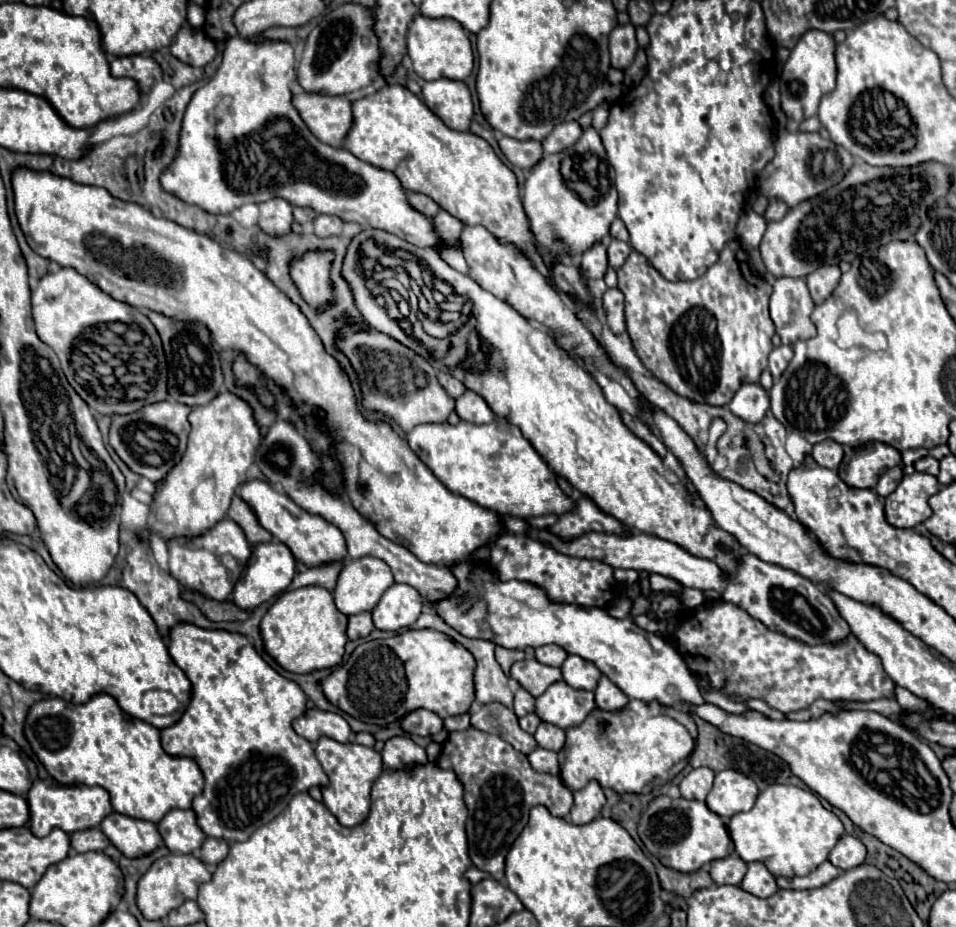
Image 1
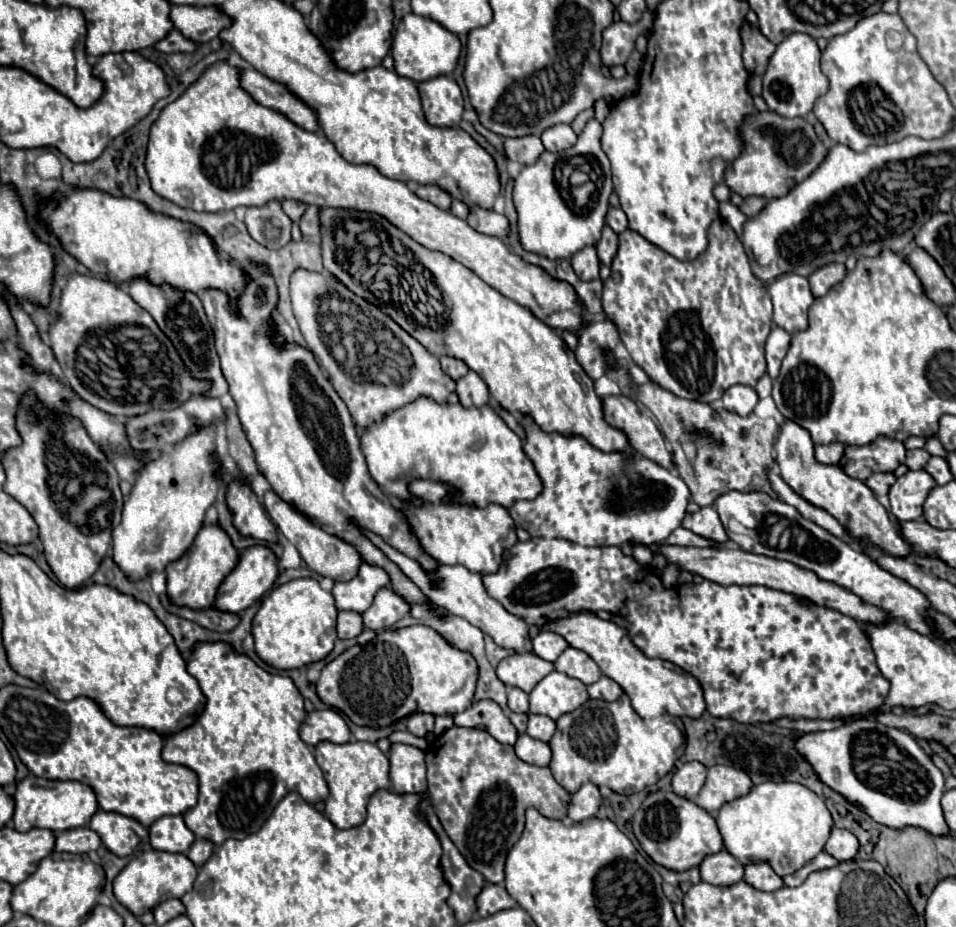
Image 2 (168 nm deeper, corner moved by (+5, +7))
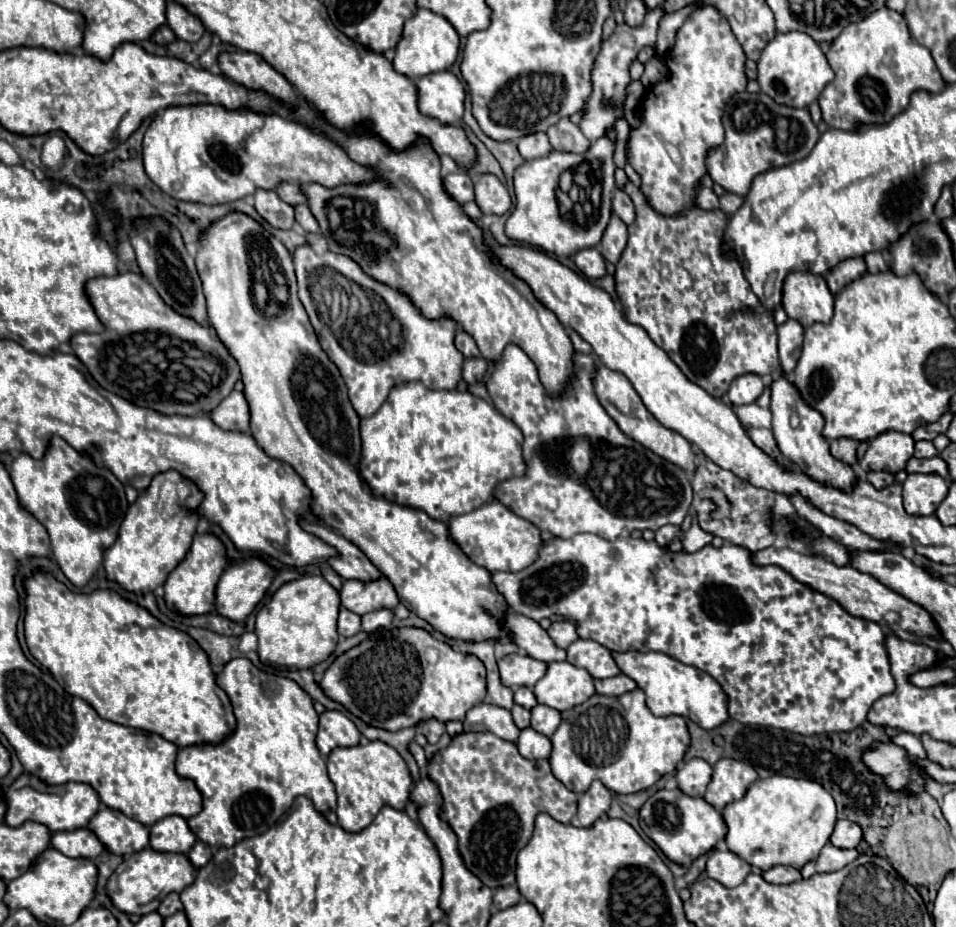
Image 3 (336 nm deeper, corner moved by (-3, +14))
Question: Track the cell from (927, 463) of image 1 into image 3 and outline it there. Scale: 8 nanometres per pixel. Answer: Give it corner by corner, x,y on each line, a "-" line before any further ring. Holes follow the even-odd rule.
918,441
916,443
916,451
914,451
914,457
936,457
938,451
936,447
932,445
932,441

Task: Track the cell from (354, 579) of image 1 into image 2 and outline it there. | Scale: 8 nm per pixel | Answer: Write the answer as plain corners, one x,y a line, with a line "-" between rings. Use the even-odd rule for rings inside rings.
362,562
362,568
358,568
358,576
354,576
354,580
334,582
332,596
336,600
336,608
354,610
362,614
372,604
374,594
388,582
390,582
390,576
384,568

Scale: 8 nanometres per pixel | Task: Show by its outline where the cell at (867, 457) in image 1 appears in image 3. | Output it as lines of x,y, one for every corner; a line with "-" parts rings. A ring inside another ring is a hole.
884,431
872,441
858,445
858,463
864,471
882,471
898,473
906,467
908,459
914,453
914,439
906,433

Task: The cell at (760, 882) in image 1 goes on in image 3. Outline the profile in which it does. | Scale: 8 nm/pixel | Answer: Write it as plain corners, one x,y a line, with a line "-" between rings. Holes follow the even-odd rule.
772,867
768,871
762,871
762,877
768,881
768,883
794,883
794,881
800,881
802,875
798,869
794,867

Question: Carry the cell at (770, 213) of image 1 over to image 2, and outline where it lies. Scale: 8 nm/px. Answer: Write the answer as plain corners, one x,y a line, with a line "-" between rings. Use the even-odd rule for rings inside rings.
748,196
744,200
744,204
740,206
740,210
750,218
750,216
758,216
758,212
762,212
762,208
766,208
766,198
762,196

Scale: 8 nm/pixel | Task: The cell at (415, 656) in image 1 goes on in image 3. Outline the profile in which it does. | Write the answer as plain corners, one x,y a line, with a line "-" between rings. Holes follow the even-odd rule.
402,627
374,633
354,649
336,657
326,669
320,687
328,699
342,703
352,715
360,717
368,725
398,731
404,727
414,727
426,719
438,719
442,723
464,721
466,711
482,703
486,695
486,669
478,657
454,651
450,645
436,641
428,631

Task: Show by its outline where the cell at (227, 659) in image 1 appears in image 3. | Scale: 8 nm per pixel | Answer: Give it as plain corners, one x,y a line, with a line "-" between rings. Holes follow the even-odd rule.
232,659
224,665
222,675
218,675
218,685
226,691
232,701
234,715
238,721
236,731
220,745
206,747
184,747
178,751
176,773
194,781
196,789
204,797
204,809
188,819
192,833
206,841
210,847
230,847
246,837
262,835
270,825
290,809
298,795
308,797
318,813
336,809
336,791
326,771
326,761
316,747
318,733
318,713
312,707
310,695
292,679
274,677
262,673
252,665
250,659

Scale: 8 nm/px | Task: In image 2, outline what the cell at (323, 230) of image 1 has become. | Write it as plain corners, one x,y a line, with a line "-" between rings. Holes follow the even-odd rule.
308,206
302,220
300,220
300,230
304,236
320,236
320,220
318,220
318,206

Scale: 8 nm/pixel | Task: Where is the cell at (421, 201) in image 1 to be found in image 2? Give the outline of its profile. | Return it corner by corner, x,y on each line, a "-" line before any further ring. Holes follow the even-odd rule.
428,184
428,186
418,186
414,192
416,192
416,196
420,196
422,200
428,200
428,202
432,202
434,206
438,206
438,208
442,208
442,210
448,210
448,208
450,208
452,196
446,194
444,190
440,190
438,186
432,186
432,184

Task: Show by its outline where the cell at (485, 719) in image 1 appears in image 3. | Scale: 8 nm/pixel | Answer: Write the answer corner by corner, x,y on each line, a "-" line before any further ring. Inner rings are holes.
480,703
466,713
464,731
488,731
506,741
516,741
520,735
520,729
514,725
510,711
488,703

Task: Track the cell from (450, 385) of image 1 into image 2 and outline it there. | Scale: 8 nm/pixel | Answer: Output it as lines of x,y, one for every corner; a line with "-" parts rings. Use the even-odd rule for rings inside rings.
442,356
440,358
440,364
442,364
442,370
456,382
456,380
460,380
462,376
466,376
466,372
468,372
468,366
464,364
464,362
460,362
460,360
456,360
456,358
448,358
448,356

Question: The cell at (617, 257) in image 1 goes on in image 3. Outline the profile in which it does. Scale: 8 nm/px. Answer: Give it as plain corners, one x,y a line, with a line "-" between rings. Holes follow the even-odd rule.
612,213
612,219
604,231
604,237
600,241
600,253
606,261
610,263
616,263
626,247
626,241
628,241
628,231
626,231
626,225
622,225
622,219

